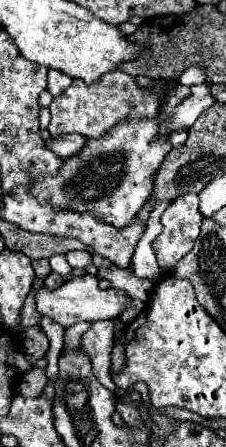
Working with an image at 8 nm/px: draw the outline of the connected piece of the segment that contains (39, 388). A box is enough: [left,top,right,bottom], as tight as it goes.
[17,367,47,397]

